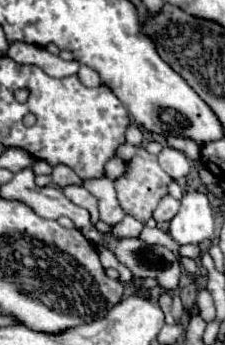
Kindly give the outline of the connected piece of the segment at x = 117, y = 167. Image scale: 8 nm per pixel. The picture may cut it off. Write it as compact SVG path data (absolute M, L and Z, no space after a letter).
M117 154L113 158L109 158L105 164L105 176L111 180L115 180L119 174L123 174L123 170L125 170L125 162Z

